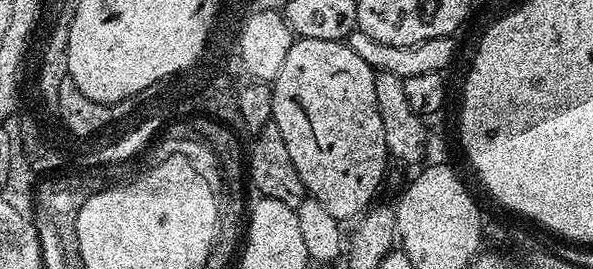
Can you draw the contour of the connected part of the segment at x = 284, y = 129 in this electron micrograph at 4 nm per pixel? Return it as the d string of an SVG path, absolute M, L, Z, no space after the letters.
M296 38L271 88L272 120L281 129L285 149L289 149L289 158L301 177L304 192L340 221L354 220L372 206L371 198L378 193L389 164L385 129L377 109L375 77L376 72L346 42Z

